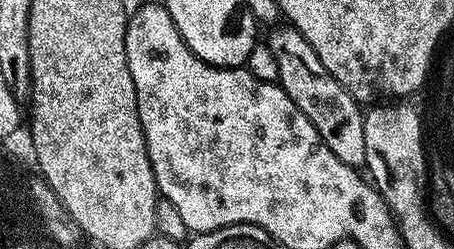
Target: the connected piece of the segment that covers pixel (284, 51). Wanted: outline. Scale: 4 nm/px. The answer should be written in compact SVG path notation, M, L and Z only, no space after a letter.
M283 27L266 40L268 49L274 54L274 58L278 58L280 87L292 99L294 106L298 106L298 110L302 110L302 114L310 118L314 130L318 130L322 142L330 146L333 154L342 163L359 169L366 158L364 112L361 105L329 74L326 66L322 66L318 54L314 54L314 46L306 42L304 35L294 27Z

